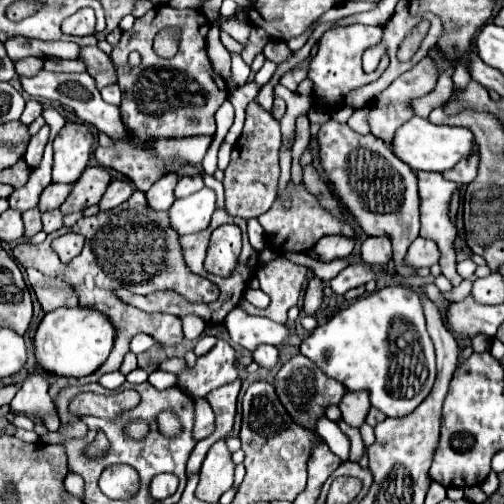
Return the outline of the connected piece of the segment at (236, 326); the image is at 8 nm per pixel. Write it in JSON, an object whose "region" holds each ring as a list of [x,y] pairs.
{"region":[[[234,308],[226,316],[224,326],[228,328],[232,342],[240,344],[246,350],[256,350],[256,346],[260,344],[280,346],[286,344],[290,336],[286,324],[278,324],[260,316],[250,316],[242,308]]]}

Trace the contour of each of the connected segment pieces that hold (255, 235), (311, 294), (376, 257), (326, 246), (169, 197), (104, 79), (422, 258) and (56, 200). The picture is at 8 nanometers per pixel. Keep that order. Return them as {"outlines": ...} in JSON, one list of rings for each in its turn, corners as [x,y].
{"outlines":[[[[256,218],[247,220],[247,231],[249,241],[258,252],[262,251],[266,246],[266,234],[264,229]]],[[[312,276],[306,288],[306,296],[304,296],[304,312],[308,316],[314,316],[314,312],[320,308],[324,298],[324,282],[318,276]]],[[[386,236],[382,238],[366,238],[362,244],[362,260],[366,264],[388,264],[392,260],[392,246]]],[[[326,236],[316,242],[312,252],[320,258],[320,262],[332,262],[334,258],[350,256],[354,250],[354,240],[344,236]]],[[[166,174],[146,192],[146,200],[154,210],[168,210],[174,204],[174,186],[178,184],[176,174]]],[[[96,46],[92,48],[82,48],[80,50],[80,58],[86,62],[88,66],[88,74],[96,80],[98,90],[110,86],[116,82],[116,68],[114,62],[110,62],[110,58]]],[[[418,236],[410,248],[408,248],[408,254],[406,254],[406,262],[410,266],[416,266],[416,268],[424,268],[424,266],[434,266],[438,264],[438,258],[440,258],[440,250],[436,246],[436,242],[432,240],[426,240],[422,236]]],[[[52,182],[50,186],[44,188],[44,192],[42,192],[42,196],[40,196],[38,208],[40,208],[42,212],[58,208],[58,206],[66,200],[66,196],[70,194],[70,190],[72,190],[72,184],[66,186],[66,184],[62,184],[62,182]]]]}

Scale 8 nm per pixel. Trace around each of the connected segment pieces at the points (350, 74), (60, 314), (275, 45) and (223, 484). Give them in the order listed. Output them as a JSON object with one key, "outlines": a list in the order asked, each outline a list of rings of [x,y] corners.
{"outlines":[[[[352,24],[352,26],[342,26],[342,28],[332,28],[328,30],[322,40],[318,54],[312,58],[308,78],[314,82],[314,100],[320,106],[326,106],[328,112],[334,112],[340,102],[348,96],[350,90],[356,90],[358,86],[370,84],[376,80],[386,68],[388,68],[388,56],[384,56],[378,64],[378,68],[372,74],[366,74],[362,70],[362,54],[366,48],[376,46],[382,42],[382,28],[380,26],[364,26],[364,24]]],[[[90,306],[56,308],[54,312],[48,312],[42,318],[36,330],[36,358],[46,372],[52,372],[56,376],[88,376],[106,362],[108,354],[114,348],[114,338],[114,324],[104,312],[98,312]]],[[[270,40],[266,46],[264,46],[264,56],[268,58],[268,60],[272,60],[272,62],[276,62],[276,64],[280,64],[280,62],[284,62],[286,58],[290,58],[290,50],[288,50],[288,46],[284,44],[284,42],[280,42],[280,40]]],[[[218,440],[208,450],[202,468],[200,482],[196,488],[196,498],[206,502],[218,502],[220,496],[232,488],[234,482],[234,462],[226,440]]]]}

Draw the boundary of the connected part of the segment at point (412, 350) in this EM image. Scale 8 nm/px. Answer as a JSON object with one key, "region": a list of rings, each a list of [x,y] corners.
{"region":[[[386,286],[368,296],[354,300],[348,308],[340,310],[330,322],[318,326],[300,346],[300,352],[314,360],[330,378],[342,382],[348,390],[368,390],[374,408],[390,418],[410,414],[430,394],[436,378],[436,356],[432,340],[426,332],[422,304],[410,286]]]}

